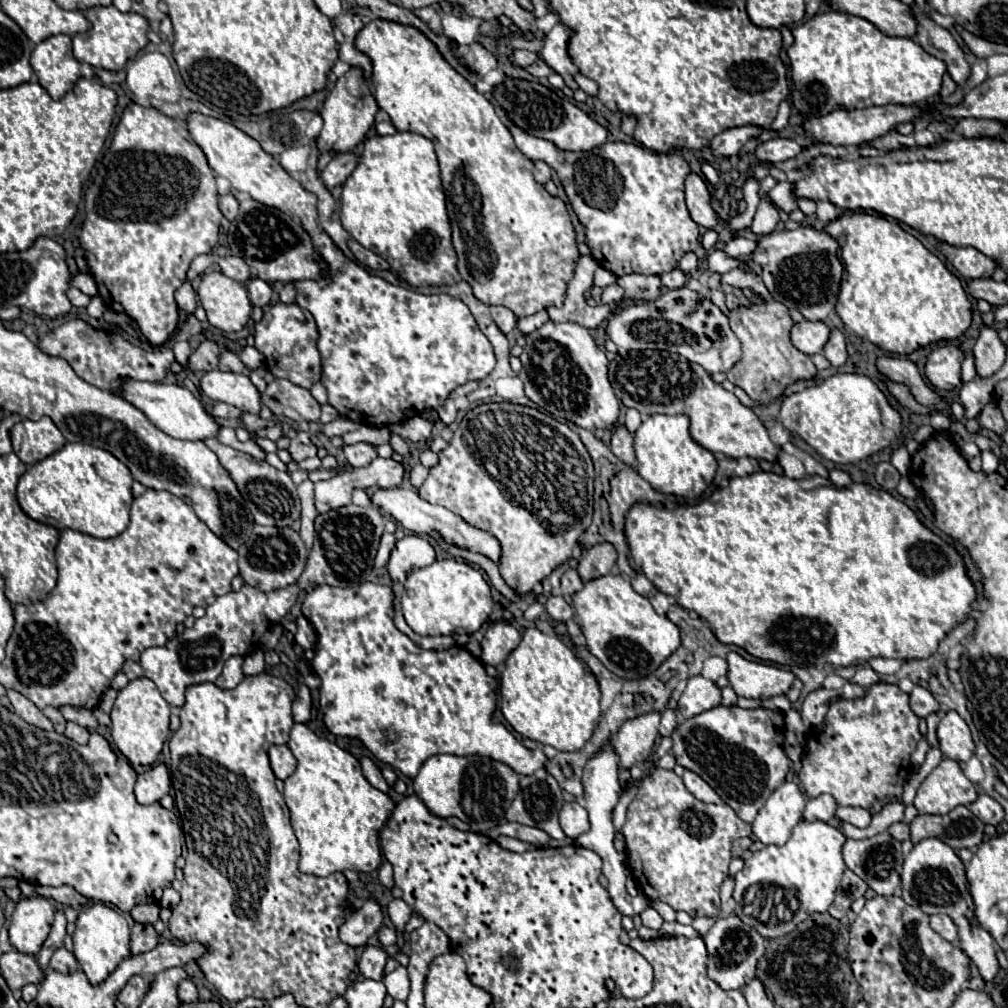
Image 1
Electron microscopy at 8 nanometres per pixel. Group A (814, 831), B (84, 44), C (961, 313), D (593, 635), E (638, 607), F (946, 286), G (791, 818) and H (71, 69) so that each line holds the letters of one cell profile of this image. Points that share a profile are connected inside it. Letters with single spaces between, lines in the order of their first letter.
A
B
C F
D E
G
H

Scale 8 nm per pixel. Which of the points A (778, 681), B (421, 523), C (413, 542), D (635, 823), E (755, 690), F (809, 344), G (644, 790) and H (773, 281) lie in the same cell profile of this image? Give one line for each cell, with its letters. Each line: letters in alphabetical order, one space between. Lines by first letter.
A E
B
C
D G
F
H

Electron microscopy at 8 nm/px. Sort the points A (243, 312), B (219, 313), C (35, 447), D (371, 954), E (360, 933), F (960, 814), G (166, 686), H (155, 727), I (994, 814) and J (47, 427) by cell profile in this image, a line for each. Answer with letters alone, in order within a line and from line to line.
A B
C J
D
E
F
G
H
I

